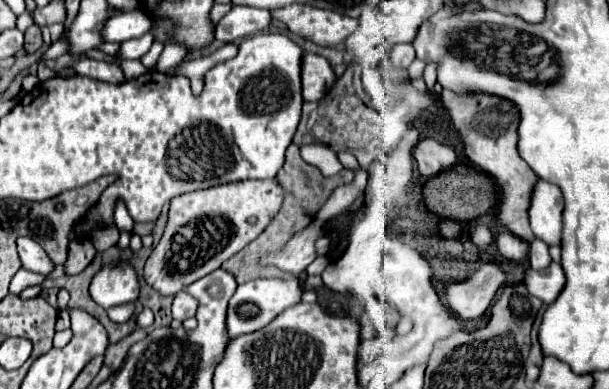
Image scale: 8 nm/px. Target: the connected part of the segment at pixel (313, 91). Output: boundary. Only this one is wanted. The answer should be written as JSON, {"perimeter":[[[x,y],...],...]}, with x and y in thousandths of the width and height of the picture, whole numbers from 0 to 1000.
{"perimeter":[[[499,139],[496,180],[496,242],[499,257],[522,262],[552,211],[552,190],[542,159],[522,139]]]}

